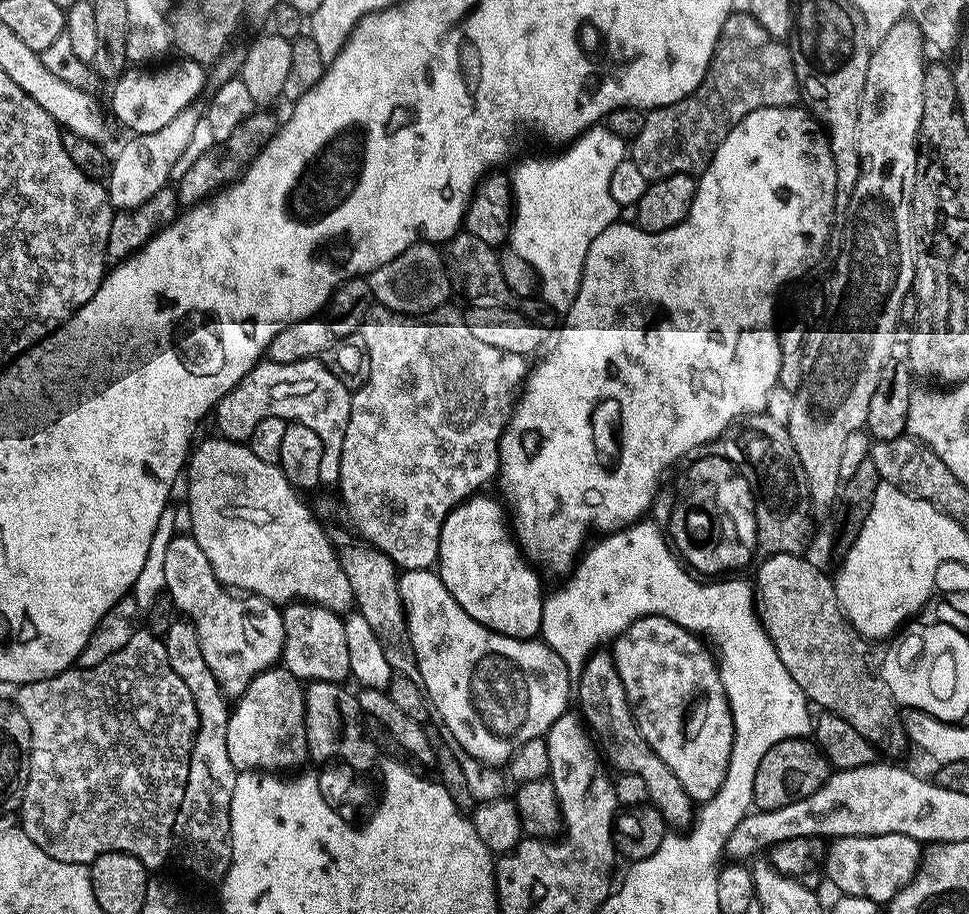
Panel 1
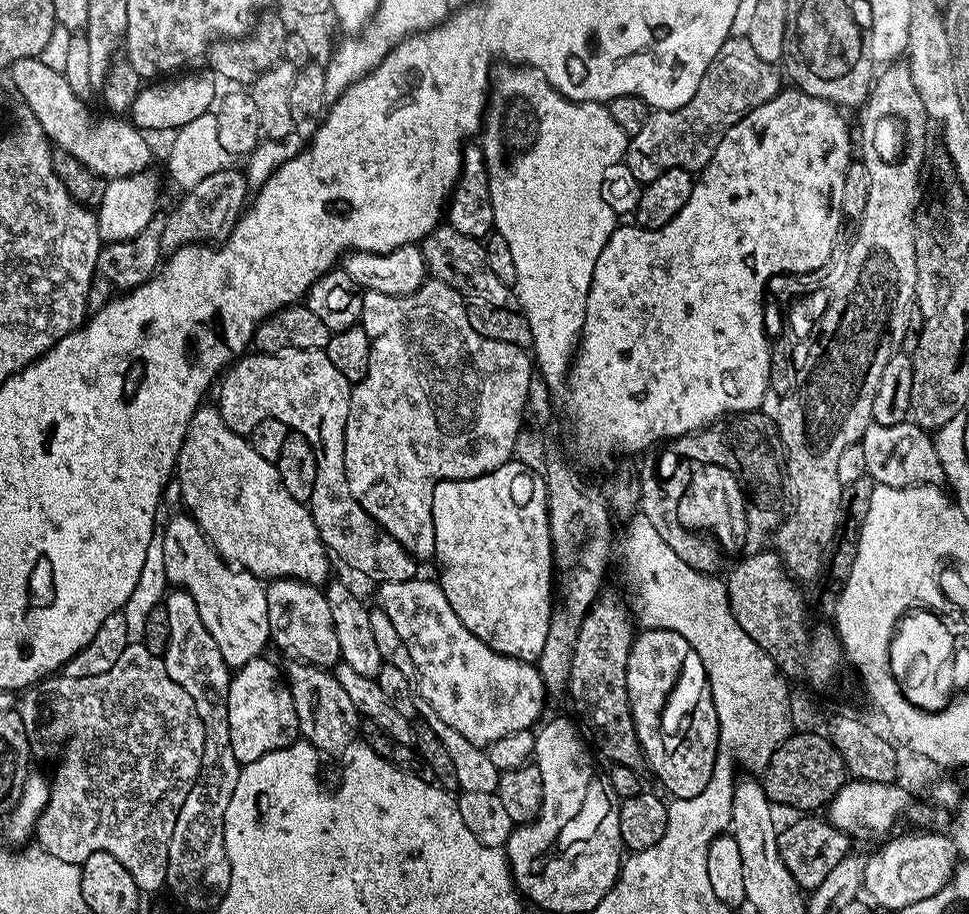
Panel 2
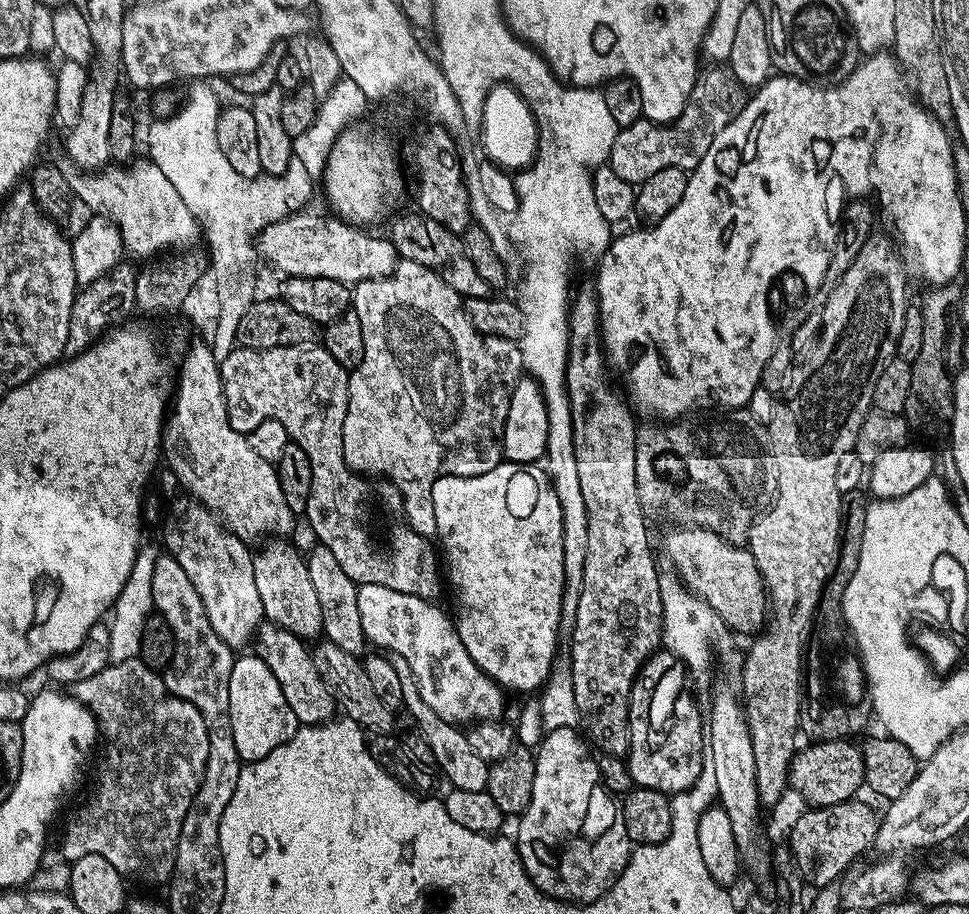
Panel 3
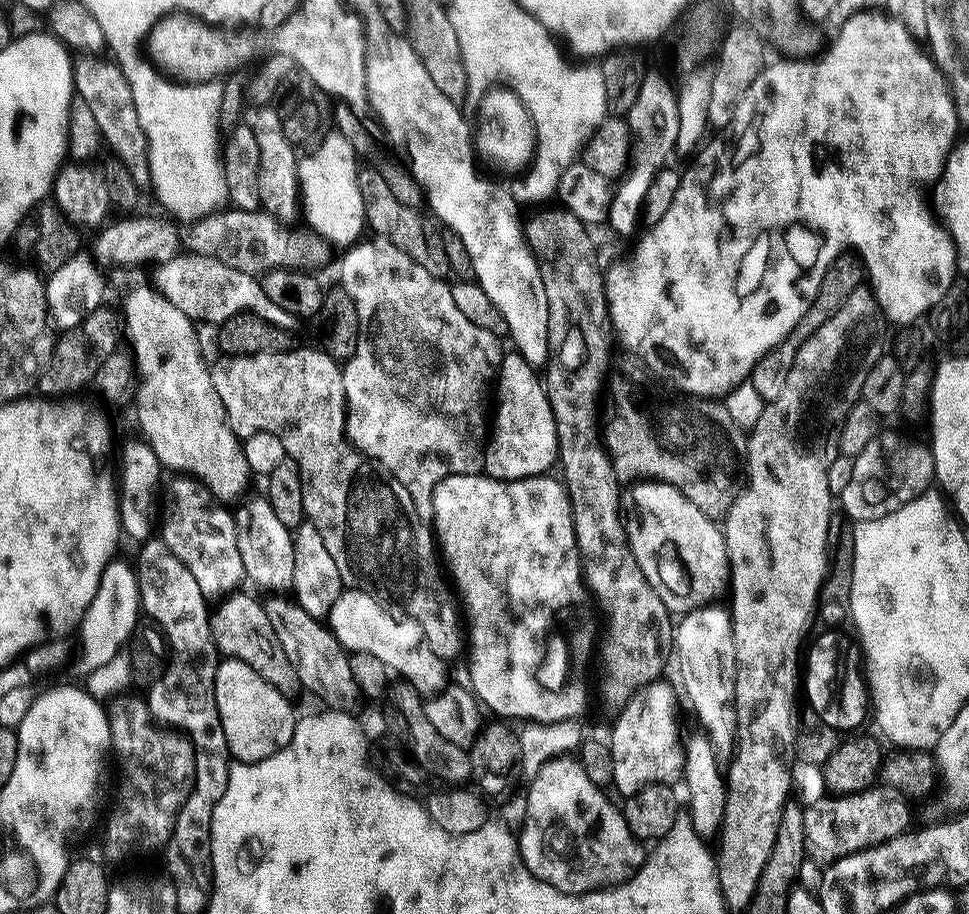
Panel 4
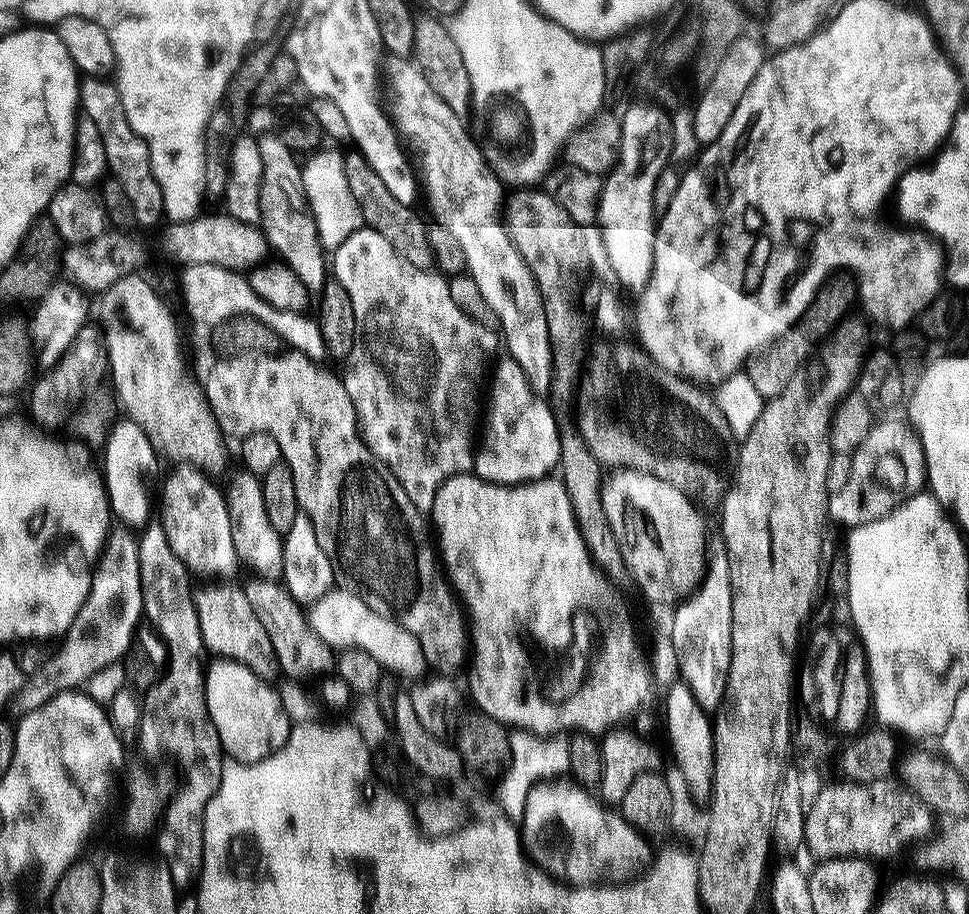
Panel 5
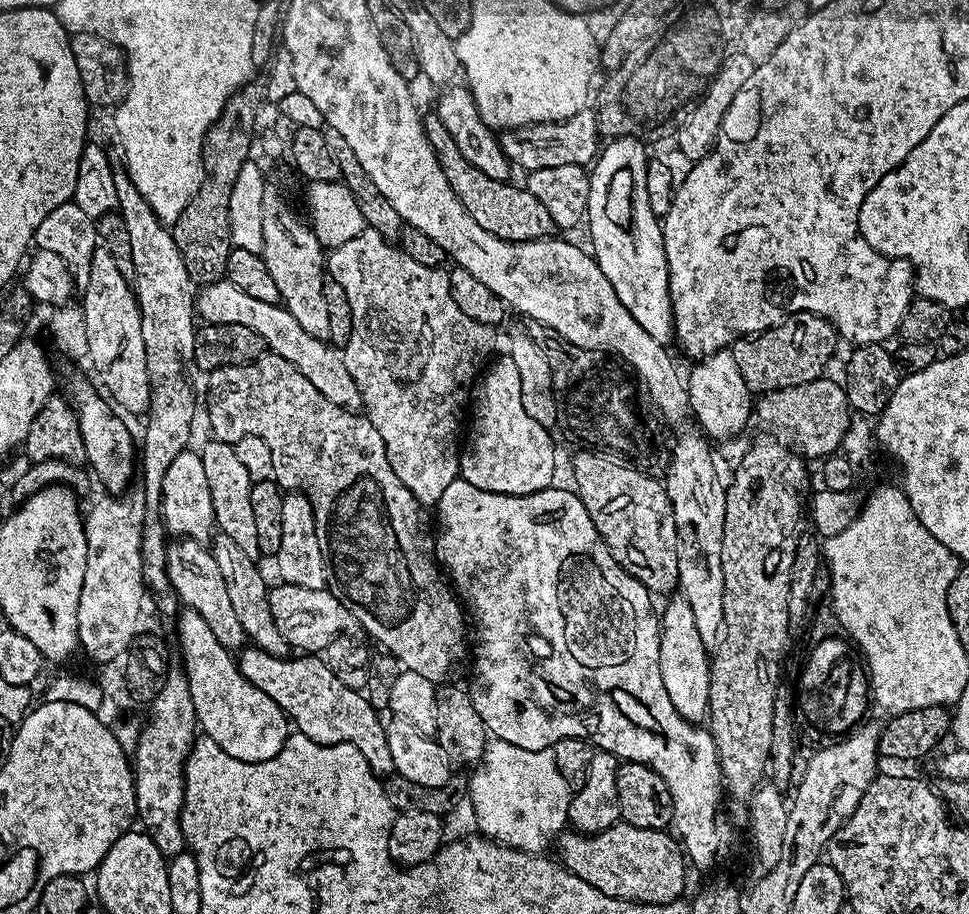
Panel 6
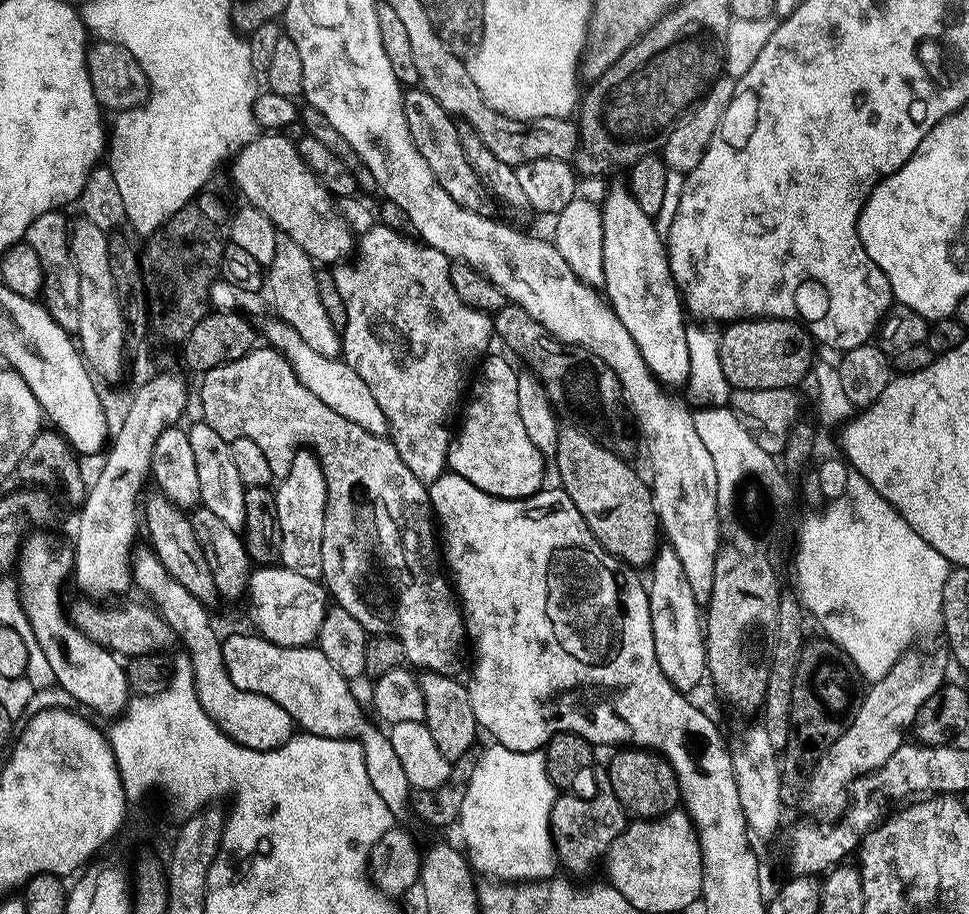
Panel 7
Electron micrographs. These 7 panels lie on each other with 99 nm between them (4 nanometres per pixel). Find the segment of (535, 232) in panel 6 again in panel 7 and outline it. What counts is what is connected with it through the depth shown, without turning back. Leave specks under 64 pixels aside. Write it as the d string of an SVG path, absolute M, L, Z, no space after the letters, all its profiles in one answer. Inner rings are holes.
M420 86L409 87L404 92L404 113L412 141L418 146L419 153L426 158L426 164L430 166L438 186L442 186L442 190L446 190L446 194L450 194L450 198L454 198L458 206L471 212L483 213L488 200L490 201L490 191L466 160L460 141L461 129L456 128L457 121L452 113Z

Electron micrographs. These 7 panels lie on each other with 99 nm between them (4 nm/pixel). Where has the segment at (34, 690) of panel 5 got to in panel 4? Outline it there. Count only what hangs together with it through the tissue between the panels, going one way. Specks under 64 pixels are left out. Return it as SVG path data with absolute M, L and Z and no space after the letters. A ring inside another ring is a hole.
M113 560L103 571L99 589L91 600L78 625L82 646L82 664L84 674L91 674L98 667L112 660L125 642L135 631L140 615L140 591L135 569L124 562Z

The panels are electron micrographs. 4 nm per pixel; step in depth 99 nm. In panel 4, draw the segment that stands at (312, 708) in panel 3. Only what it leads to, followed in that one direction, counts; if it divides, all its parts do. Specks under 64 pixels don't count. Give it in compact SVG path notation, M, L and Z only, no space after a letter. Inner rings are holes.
M231 595L219 605L221 608L217 612L215 609L211 613L212 637L216 647L225 657L246 662L246 666L262 674L262 678L266 678L266 682L270 682L270 686L274 686L282 695L296 698L302 691L300 671L296 668L285 641L280 639L277 625L270 622L261 601L256 601L252 596L240 595Z

